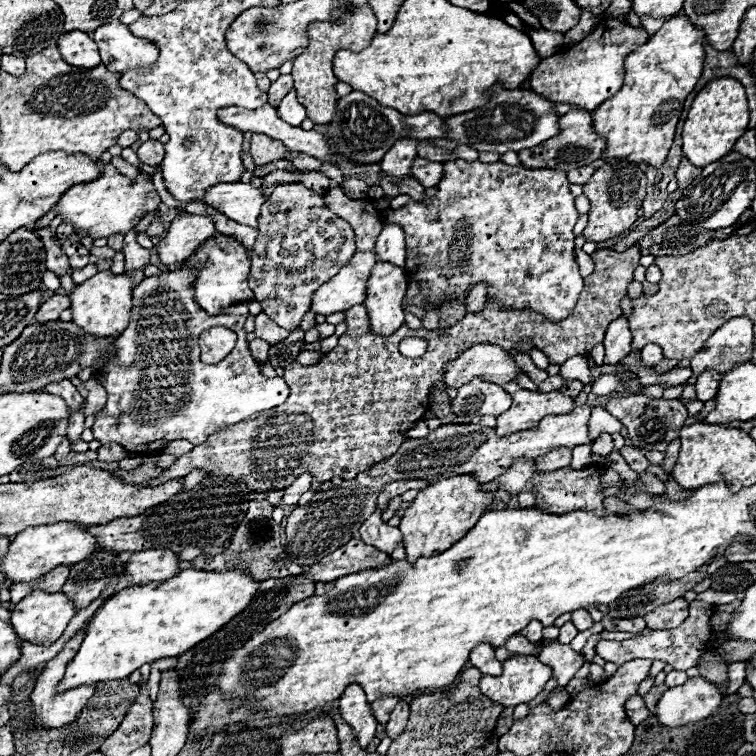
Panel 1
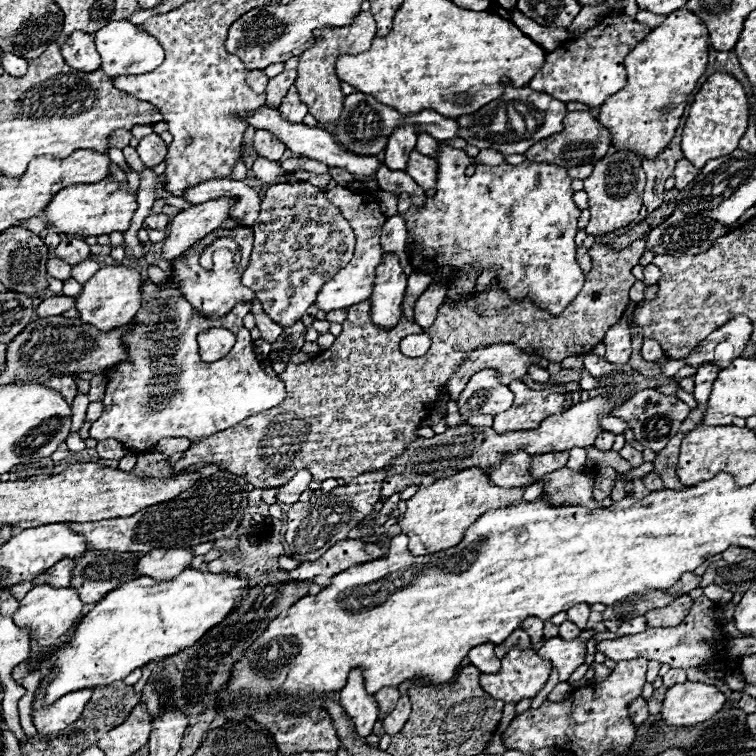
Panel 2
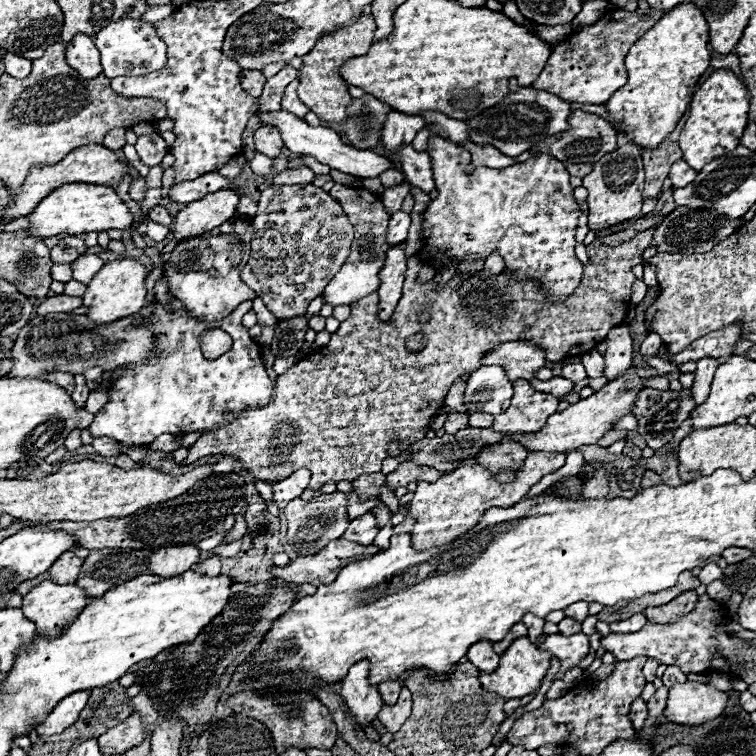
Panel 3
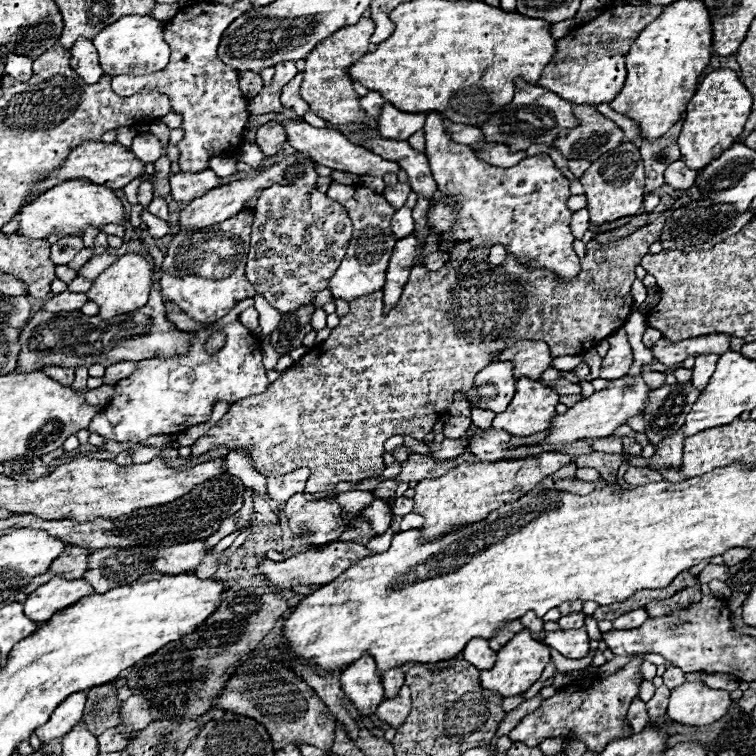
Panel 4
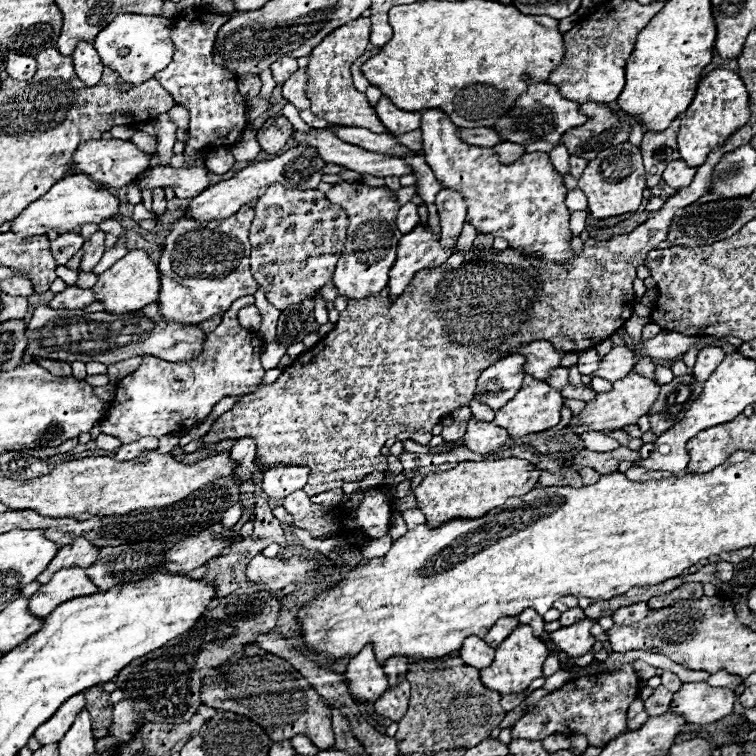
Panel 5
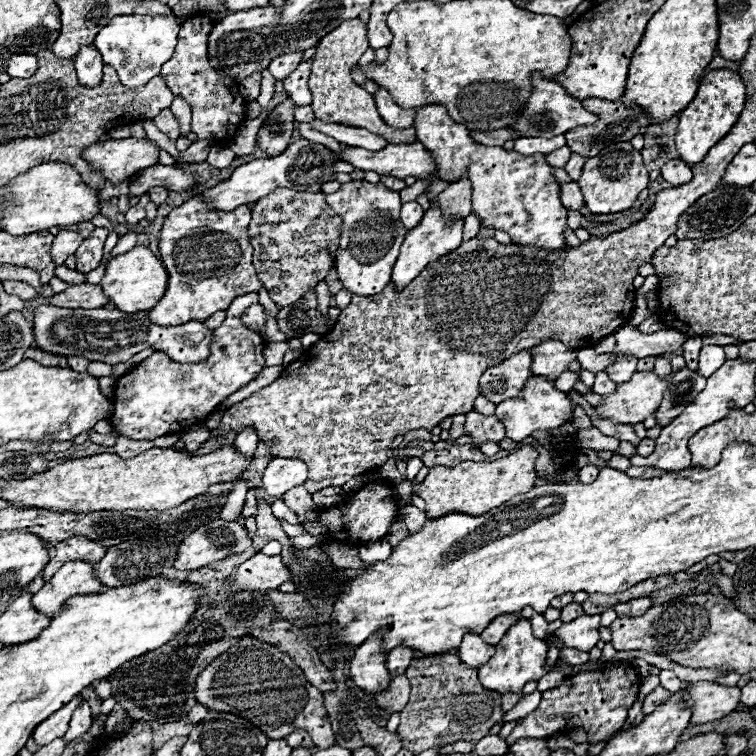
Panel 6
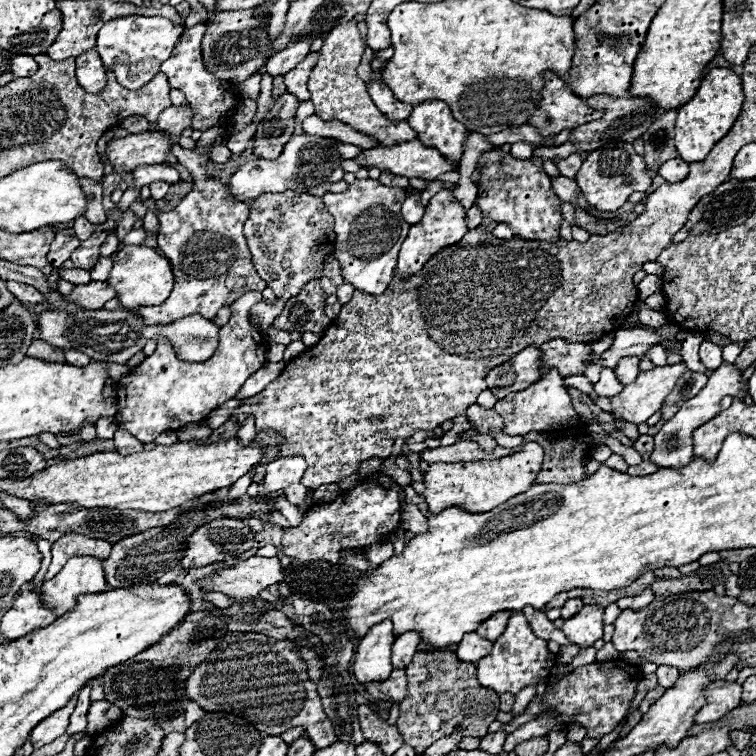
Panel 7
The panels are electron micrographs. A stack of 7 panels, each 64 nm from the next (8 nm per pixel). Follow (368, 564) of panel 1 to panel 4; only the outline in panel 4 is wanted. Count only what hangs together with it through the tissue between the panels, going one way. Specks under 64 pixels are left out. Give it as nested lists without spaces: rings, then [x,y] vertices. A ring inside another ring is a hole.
[[[332,542],[328,548],[314,550],[314,552],[300,552],[300,554],[294,554],[294,556],[282,560],[282,562],[274,562],[274,560],[264,558],[262,562],[258,562],[258,572],[276,590],[298,586],[298,584],[306,584],[306,586],[310,586],[310,584],[328,584],[328,582],[332,582],[332,578],[338,578],[348,566],[356,564],[360,558],[366,558],[368,554],[370,554],[370,550],[362,544]]]

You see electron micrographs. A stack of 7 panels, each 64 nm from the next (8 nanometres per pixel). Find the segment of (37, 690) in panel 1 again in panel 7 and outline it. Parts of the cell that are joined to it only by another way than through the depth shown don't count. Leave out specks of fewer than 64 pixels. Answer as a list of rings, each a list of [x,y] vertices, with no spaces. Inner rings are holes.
[[[72,696],[70,702],[68,702],[62,710],[56,710],[56,712],[50,714],[48,718],[44,718],[44,720],[30,732],[28,738],[30,738],[30,742],[32,742],[32,746],[34,746],[36,750],[42,748],[42,746],[46,746],[46,744],[50,744],[50,742],[54,742],[58,736],[62,736],[62,734],[66,732],[66,728],[68,728],[68,718],[70,718],[74,706],[76,706],[76,696]]]

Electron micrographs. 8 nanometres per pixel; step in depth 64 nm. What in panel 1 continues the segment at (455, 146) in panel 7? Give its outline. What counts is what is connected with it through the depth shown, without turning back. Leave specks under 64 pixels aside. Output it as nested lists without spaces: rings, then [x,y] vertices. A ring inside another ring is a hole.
[[[446,160],[444,162],[444,176],[438,184],[438,192],[436,196],[432,198],[424,198],[422,202],[408,202],[404,208],[400,210],[394,210],[394,212],[382,212],[383,225],[388,222],[396,222],[404,228],[404,234],[406,234],[406,272],[408,272],[408,278],[414,278],[420,282],[422,286],[422,292],[410,302],[410,312],[414,312],[416,316],[422,318],[422,312],[424,312],[424,298],[438,298],[438,304],[442,304],[446,298],[454,296],[464,296],[464,292],[478,284],[480,280],[488,282],[488,298],[494,298],[498,304],[504,304],[504,306],[512,306],[512,308],[530,308],[534,312],[540,312],[544,314],[546,318],[550,318],[552,322],[560,322],[562,318],[566,318],[576,302],[578,302],[578,296],[582,292],[582,276],[580,276],[580,270],[578,270],[578,264],[574,262],[574,224],[578,220],[578,210],[574,208],[574,196],[570,194],[570,182],[566,180],[566,172],[562,170],[548,170],[548,168],[526,168],[522,164],[518,166],[508,166],[504,162],[496,162],[496,164],[484,164],[480,160],[474,160],[474,162],[466,162],[466,160]]]

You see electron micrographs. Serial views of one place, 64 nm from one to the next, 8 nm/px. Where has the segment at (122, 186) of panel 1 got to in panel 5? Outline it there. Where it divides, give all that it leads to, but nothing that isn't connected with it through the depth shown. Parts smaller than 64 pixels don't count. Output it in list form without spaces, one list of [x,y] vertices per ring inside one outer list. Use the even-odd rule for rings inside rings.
[[[68,174],[56,180],[44,196],[30,202],[14,220],[10,220],[10,232],[20,236],[48,234],[50,230],[58,230],[58,234],[74,232],[82,224],[100,224],[104,220],[110,220],[118,212],[118,204],[118,198],[114,198],[106,188],[98,188],[96,182],[92,182],[88,176]]]

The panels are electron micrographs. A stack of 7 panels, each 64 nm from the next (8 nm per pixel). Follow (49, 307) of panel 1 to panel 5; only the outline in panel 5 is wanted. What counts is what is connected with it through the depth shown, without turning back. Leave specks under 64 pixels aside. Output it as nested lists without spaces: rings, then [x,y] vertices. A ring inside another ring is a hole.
[[[68,286],[64,292],[56,294],[50,300],[50,308],[66,308],[66,310],[84,310],[86,306],[98,302],[94,296],[92,288],[78,288],[78,286]]]

